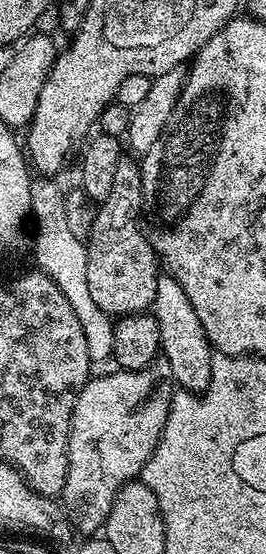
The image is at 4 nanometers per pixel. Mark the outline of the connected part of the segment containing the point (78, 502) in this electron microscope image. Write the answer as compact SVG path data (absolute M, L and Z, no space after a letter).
M159 357L151 366L141 369L140 371L124 371L122 369L112 370L112 375L99 375L88 378L87 384L79 390L75 397L73 405L73 413L71 414L71 432L69 433L69 449L67 450L67 472L65 473L65 485L61 492L61 506L66 514L70 525L76 532L89 531L85 533L95 533L95 531L104 526L109 517L109 509L113 509L113 501L117 497L117 493L125 486L126 483L138 480L143 474L143 466L149 461L149 457L157 449L161 433L165 429L165 421L169 417L169 409L171 408L171 397L173 394L173 380L171 371L167 368L167 360Z

